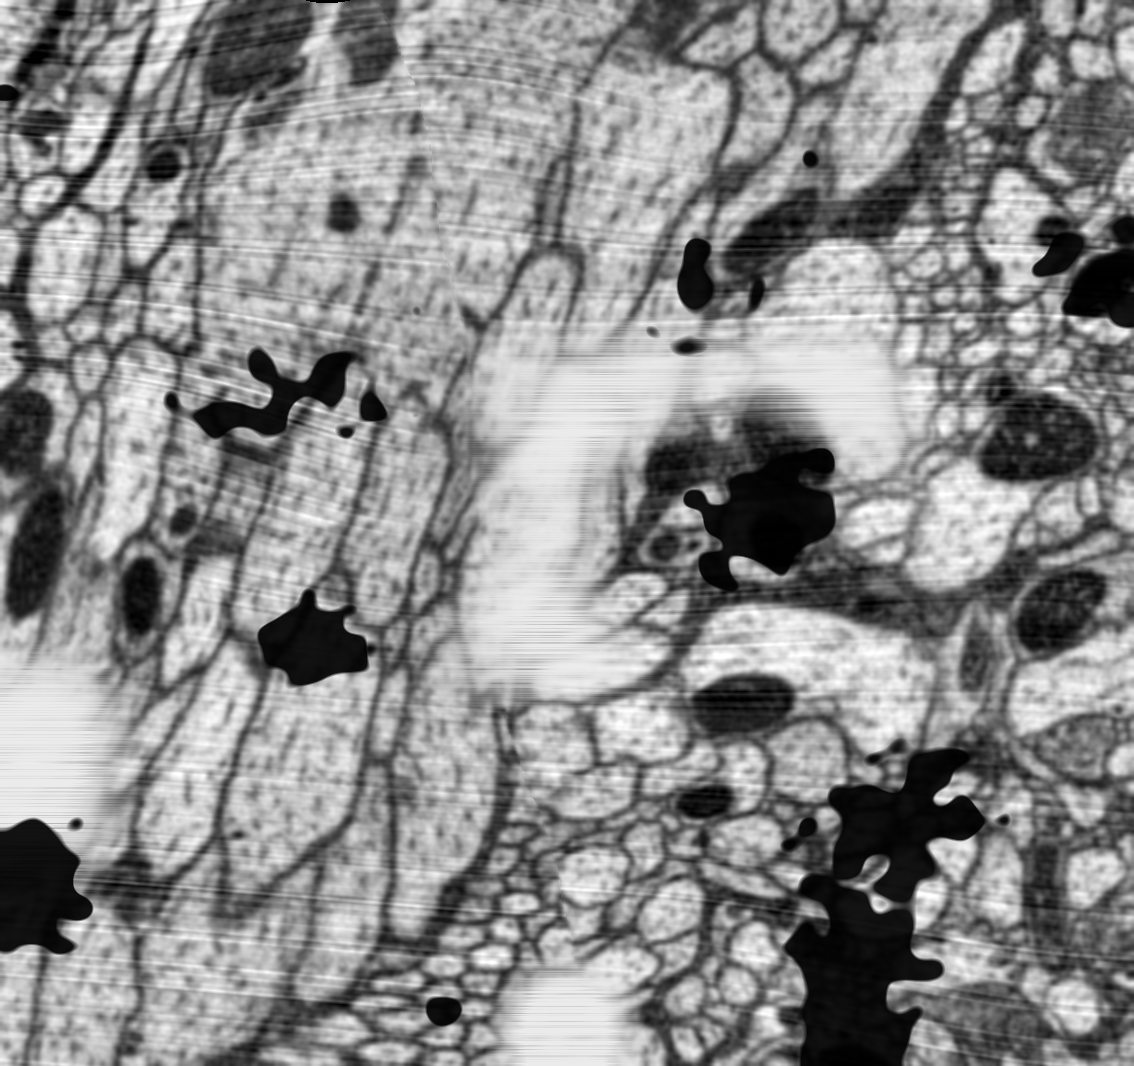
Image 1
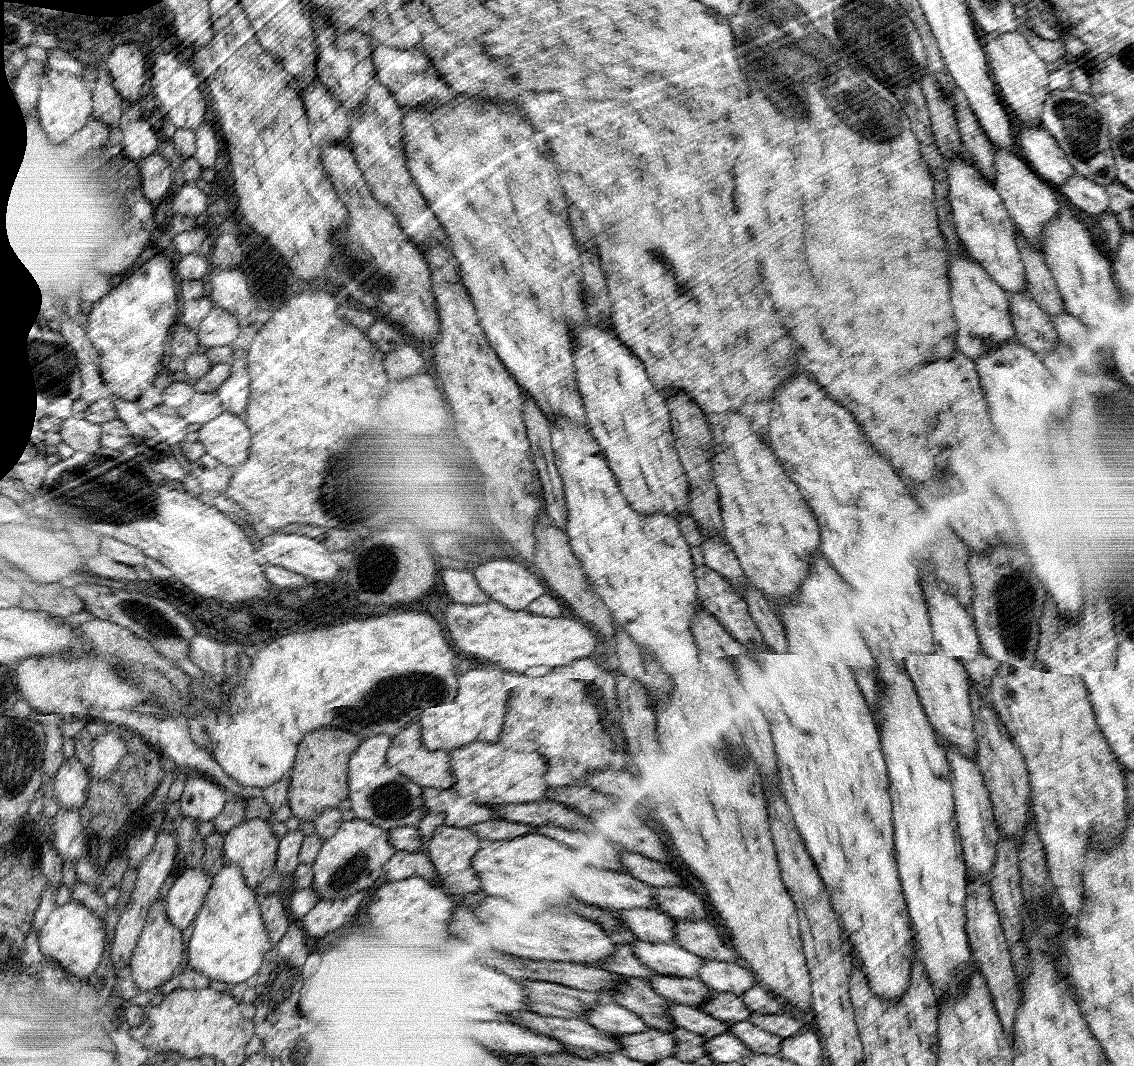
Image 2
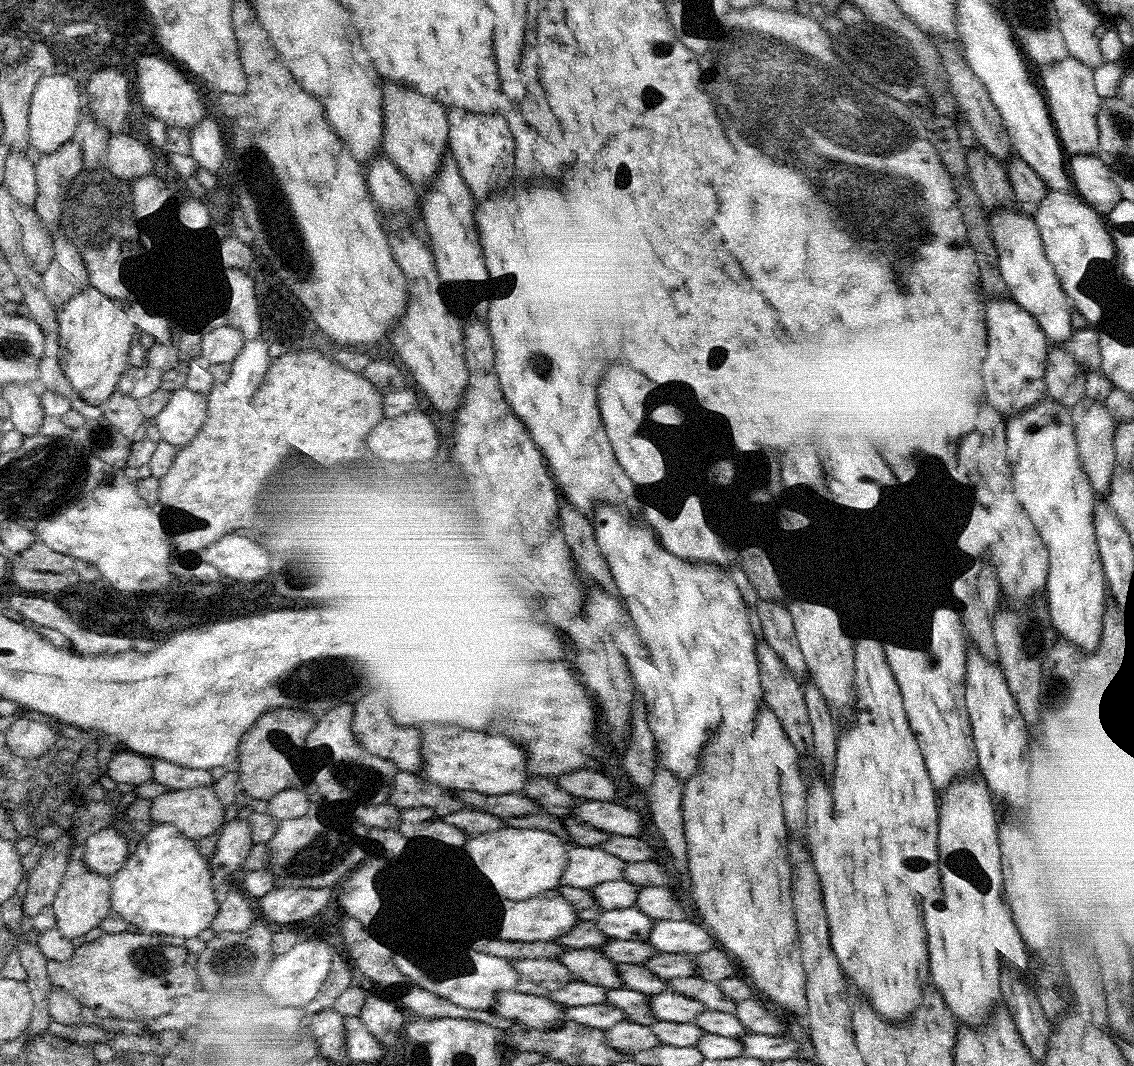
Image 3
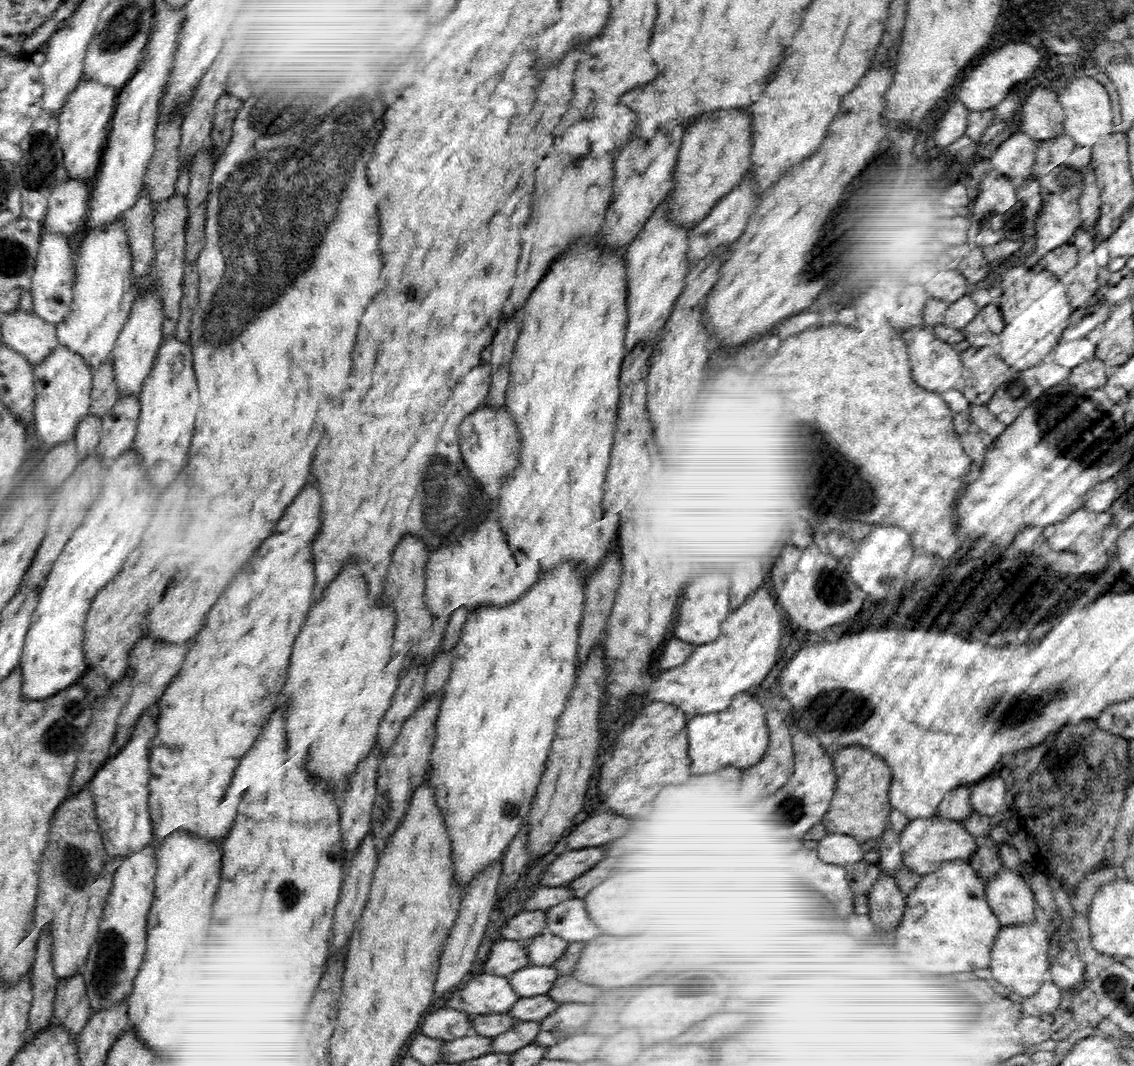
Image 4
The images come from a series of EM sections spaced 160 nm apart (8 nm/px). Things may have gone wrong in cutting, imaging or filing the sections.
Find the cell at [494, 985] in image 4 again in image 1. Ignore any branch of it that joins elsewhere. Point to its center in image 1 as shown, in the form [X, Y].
[442, 965]

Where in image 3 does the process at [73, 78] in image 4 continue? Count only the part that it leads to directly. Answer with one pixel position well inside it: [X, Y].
[1077, 23]

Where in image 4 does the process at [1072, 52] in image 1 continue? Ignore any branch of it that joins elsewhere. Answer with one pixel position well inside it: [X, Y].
[1110, 150]

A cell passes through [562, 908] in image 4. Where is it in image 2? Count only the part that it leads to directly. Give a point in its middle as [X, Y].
[613, 891]

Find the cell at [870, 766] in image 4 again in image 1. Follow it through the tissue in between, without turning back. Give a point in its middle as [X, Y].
[808, 768]

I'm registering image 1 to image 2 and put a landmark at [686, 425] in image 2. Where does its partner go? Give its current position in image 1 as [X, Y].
[449, 457]

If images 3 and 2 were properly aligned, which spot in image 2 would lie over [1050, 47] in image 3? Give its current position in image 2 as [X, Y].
[1009, 50]

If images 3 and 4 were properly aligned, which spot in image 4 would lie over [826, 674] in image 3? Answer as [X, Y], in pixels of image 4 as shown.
[355, 689]

